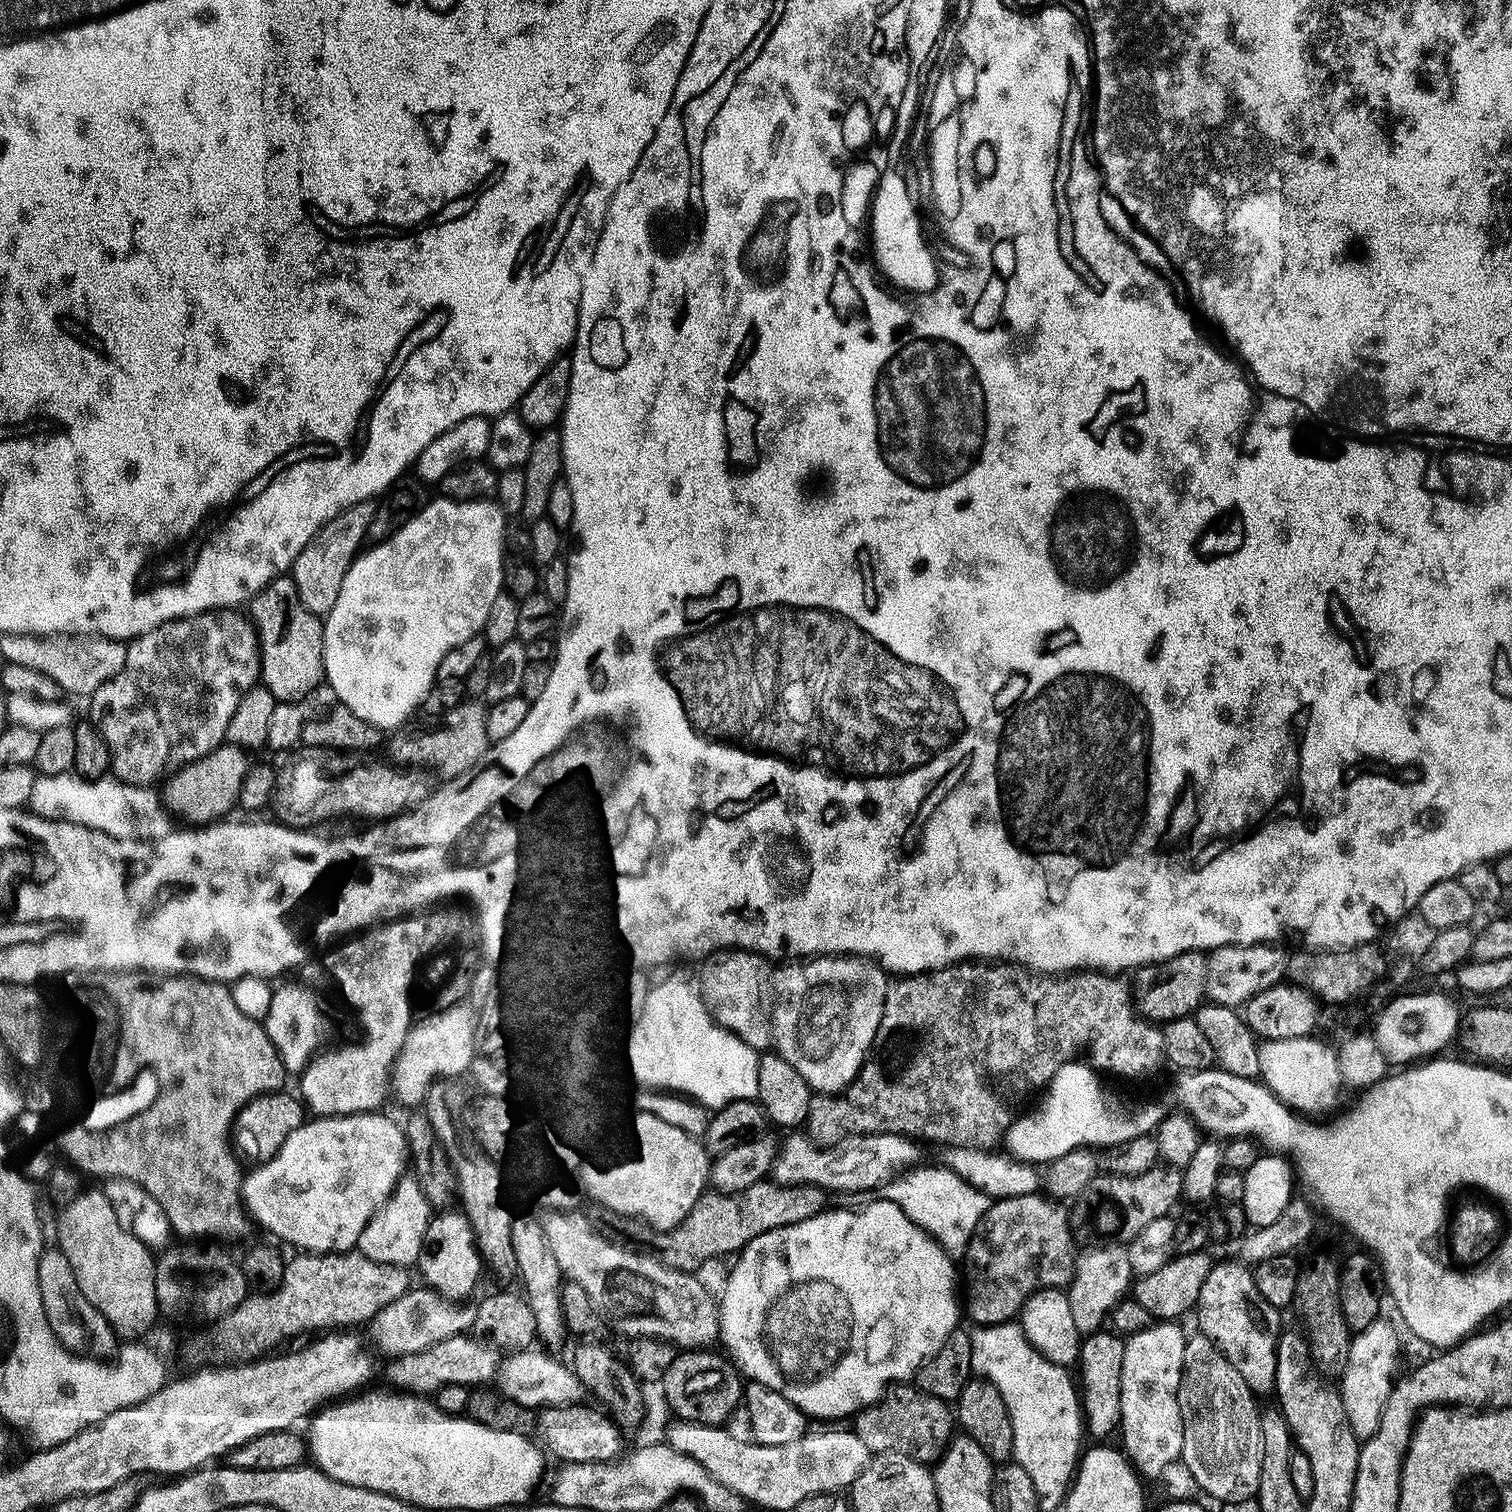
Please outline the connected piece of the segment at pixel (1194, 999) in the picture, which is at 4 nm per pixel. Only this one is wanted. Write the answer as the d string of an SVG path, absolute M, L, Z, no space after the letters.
M1193 950L1141 967L1135 973L1139 1009L1154 1022L1171 1022L1192 1016L1208 996L1210 960L1203 951Z

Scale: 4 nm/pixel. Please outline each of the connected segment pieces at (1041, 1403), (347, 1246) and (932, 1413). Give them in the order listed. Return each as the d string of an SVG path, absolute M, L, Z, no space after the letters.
M1007 1322L1002 1324L991 1324L988 1327L976 1326L971 1329L972 1337L972 1371L977 1377L986 1378L998 1390L998 1394L1002 1394L1002 1398L1008 1407L1008 1417L1012 1423L1012 1450L1014 1453L1015 1463L1020 1464L1032 1476L1032 1482L1036 1486L1036 1491L1042 1497L1042 1504L1048 1508L1052 1508L1061 1503L1062 1497L1065 1495L1066 1489L1069 1487L1070 1481L1073 1479L1074 1473L1078 1467L1078 1461L1082 1455L1082 1447L1080 1448L1080 1432L1082 1436L1082 1400L1078 1395L1077 1385L1068 1377L1069 1369L1067 1367L1055 1364L1053 1360L1047 1360L1036 1347L1032 1345L1032 1341L1024 1335L1023 1328L1019 1323Z
M383 1111L375 1112L355 1112L349 1116L321 1116L309 1119L298 1126L286 1142L278 1150L274 1158L257 1163L252 1173L245 1175L242 1180L242 1203L251 1219L257 1225L269 1228L277 1241L285 1240L288 1244L297 1244L297 1249L309 1252L350 1252L359 1245L362 1230L368 1224L369 1218L388 1200L388 1195L394 1191L396 1185L400 1183L405 1175L404 1163L409 1163L408 1139L404 1136L404 1129L399 1123L395 1124L388 1116L383 1116Z
M915 1395L905 1400L881 1398L874 1406L865 1407L855 1415L852 1430L869 1453L880 1455L883 1452L897 1452L913 1456L921 1462L932 1462L948 1447L954 1436L954 1412L948 1409L951 1408L949 1401Z

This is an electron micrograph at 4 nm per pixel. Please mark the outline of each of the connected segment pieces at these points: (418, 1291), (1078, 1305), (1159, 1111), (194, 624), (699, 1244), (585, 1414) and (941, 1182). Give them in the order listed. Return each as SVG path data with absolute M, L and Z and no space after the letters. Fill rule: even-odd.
M430 1286L423 1287L410 1288L389 1306L379 1310L369 1321L370 1336L377 1350L388 1356L387 1358L420 1353L439 1341L465 1331L466 1316L464 1320L464 1312L458 1308L460 1306L455 1301L440 1295L436 1289Z
M1104 1242L1099 1246L1088 1246L1084 1254L1077 1255L1075 1271L1072 1274L1071 1283L1067 1285L1066 1291L1070 1302L1070 1314L1074 1317L1074 1326L1082 1334L1091 1334L1101 1331L1100 1324L1109 1319L1114 1307L1123 1299L1125 1292L1134 1282L1134 1273L1130 1266L1128 1249L1120 1242Z
M1080 1063L1061 1066L1046 1085L1044 1101L1037 1106L1036 1113L1019 1115L1005 1132L1002 1144L1008 1147L1005 1149L1012 1159L1044 1166L1075 1148L1092 1148L1096 1144L1114 1146L1135 1136L1155 1133L1166 1108L1160 1104L1136 1104L1127 1108L1118 1097L1111 1096L1104 1089L1101 1073L1091 1063Z
M221 608L211 612L199 612L197 616L185 616L183 620L171 620L165 624L159 624L154 630L137 636L134 640L127 641L127 645L126 663L123 664L122 670L118 670L118 674L114 674L114 678L110 678L110 682L98 686L98 690L93 692L90 697L90 703L92 703L90 723L100 731L106 746L110 746L111 775L122 781L123 784L152 786L163 781L169 774L177 772L184 764L189 764L206 754L210 754L210 750L214 750L220 744L225 743L230 718L234 718L234 710L238 710L238 702L250 689L257 687L260 680L260 644L256 641L255 631L245 613L243 616L240 610Z
M765 1178L746 1190L737 1192L705 1191L697 1204L686 1214L677 1228L660 1232L647 1224L628 1218L623 1221L624 1232L640 1240L639 1247L663 1264L669 1264L679 1272L695 1273L715 1256L728 1256L739 1253L754 1238L782 1226L794 1226L806 1222L829 1207L829 1193L813 1184L777 1184Z
M577 1402L539 1409L535 1431L540 1432L541 1438L544 1439L543 1447L548 1447L560 1462L611 1461L620 1452L621 1429L613 1423L611 1415L600 1410L595 1412L592 1408L583 1408L582 1405L583 1403Z
M917 1166L889 1180L882 1188L883 1199L899 1206L906 1218L910 1218L922 1231L934 1237L945 1252L963 1254L968 1249L976 1227L988 1212L990 1197L949 1168L924 1167Z

